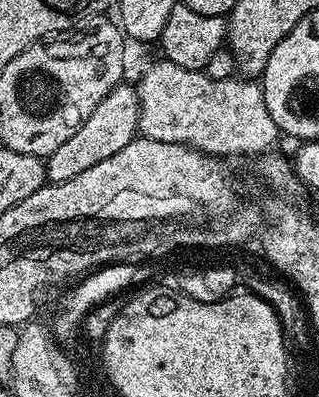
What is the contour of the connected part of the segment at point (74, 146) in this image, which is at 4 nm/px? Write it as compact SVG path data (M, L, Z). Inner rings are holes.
M127 83L116 85L110 94L98 103L98 107L91 112L90 118L86 119L82 127L45 160L47 180L51 184L66 182L87 168L94 167L95 163L108 159L133 140L139 128L139 119L140 104L135 88Z

